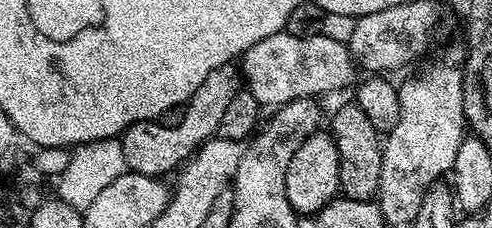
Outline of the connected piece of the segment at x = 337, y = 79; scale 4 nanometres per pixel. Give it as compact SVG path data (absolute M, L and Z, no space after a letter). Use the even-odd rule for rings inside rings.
M284 30L249 47L241 57L241 71L247 91L255 95L255 100L263 108L278 108L301 97L319 98L321 94L337 92L349 86L351 88L356 83L356 74L359 74L348 45L340 37L333 39L321 33L307 38L296 38Z

